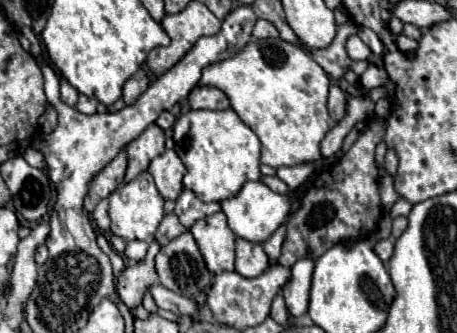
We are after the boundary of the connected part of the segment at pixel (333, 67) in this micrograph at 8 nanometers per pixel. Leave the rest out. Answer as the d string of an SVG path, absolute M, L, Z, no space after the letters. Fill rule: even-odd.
M346 22L340 26L340 34L336 34L336 38L332 40L332 44L328 48L322 50L312 50L306 48L306 52L314 58L314 62L318 62L318 66L322 66L334 80L342 78L344 72L348 68L352 68L356 74L362 74L370 64L368 62L354 62L348 58L346 50L344 50L344 42L350 34L356 32L356 26L352 22Z

